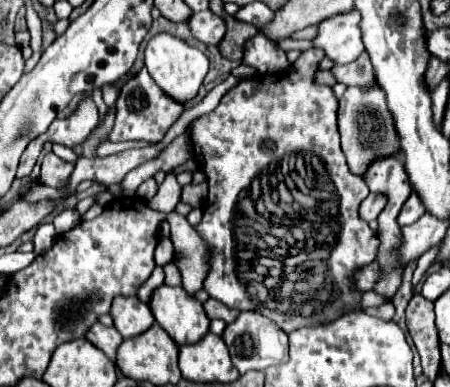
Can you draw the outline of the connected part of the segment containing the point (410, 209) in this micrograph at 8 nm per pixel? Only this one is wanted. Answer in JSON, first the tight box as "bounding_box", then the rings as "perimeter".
{"bounding_box":[397,192,425,226],"perimeter":[[[413,192],[413,194],[407,198],[407,202],[403,204],[397,222],[399,222],[399,226],[413,224],[413,222],[417,222],[417,218],[421,218],[421,214],[425,214],[425,208],[423,208],[419,196]]]}

